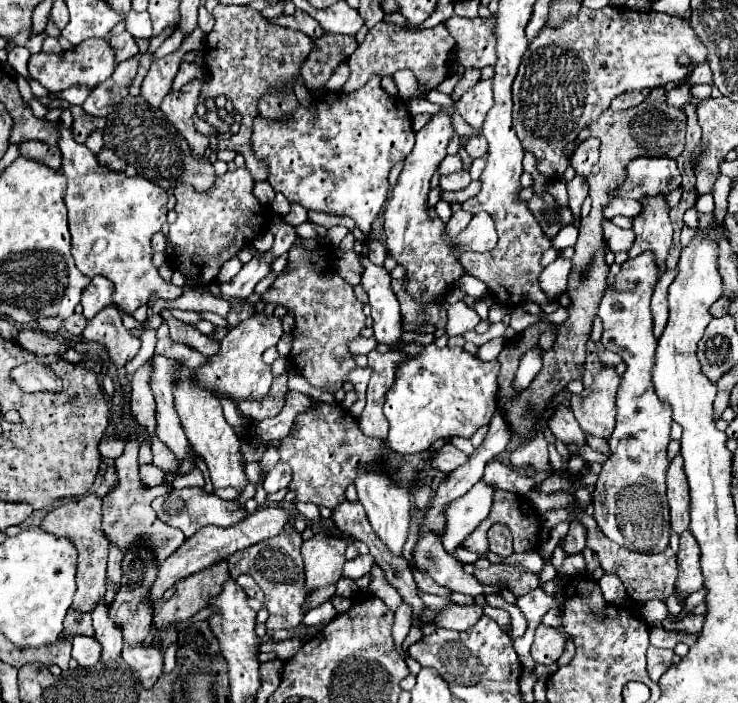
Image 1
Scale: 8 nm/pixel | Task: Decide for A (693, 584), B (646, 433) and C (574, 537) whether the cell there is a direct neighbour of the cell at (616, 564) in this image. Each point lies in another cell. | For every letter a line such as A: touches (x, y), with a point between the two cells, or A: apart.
A: touches (677, 572)
B: touches (623, 546)
C: touches (586, 530)

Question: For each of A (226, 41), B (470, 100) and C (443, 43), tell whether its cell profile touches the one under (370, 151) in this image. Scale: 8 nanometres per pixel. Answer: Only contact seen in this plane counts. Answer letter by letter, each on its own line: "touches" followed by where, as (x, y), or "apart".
A: touches (253, 151)
B: apart
C: touches (362, 84)

